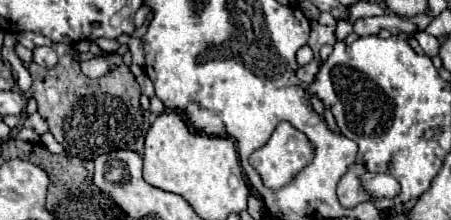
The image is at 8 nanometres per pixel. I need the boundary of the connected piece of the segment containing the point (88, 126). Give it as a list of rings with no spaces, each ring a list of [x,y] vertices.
[[[54,44],[58,52],[58,64],[54,68],[40,68],[30,64],[32,88],[28,98],[38,102],[38,114],[48,122],[54,138],[80,160],[92,160],[104,152],[128,148],[138,154],[144,150],[144,136],[150,130],[148,116],[140,108],[140,86],[134,80],[128,66],[118,66],[116,70],[100,76],[98,80],[88,80],[72,56],[72,48],[66,44]]]

